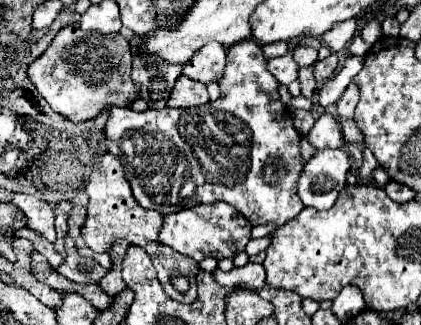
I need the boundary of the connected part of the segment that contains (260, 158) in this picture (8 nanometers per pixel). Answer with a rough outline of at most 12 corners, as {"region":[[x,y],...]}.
{"region":[[253,39],[223,97],[109,107],[107,147],[165,215],[227,201],[283,227],[301,133]]}

